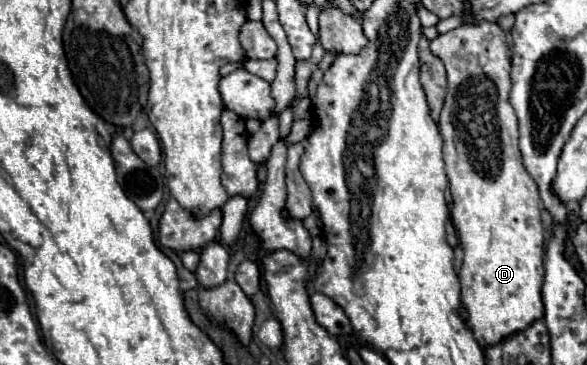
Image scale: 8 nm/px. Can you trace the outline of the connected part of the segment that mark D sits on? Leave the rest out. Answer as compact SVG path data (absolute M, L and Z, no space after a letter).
M471 22L465 24L471 28L455 28L447 34L439 34L435 40L431 40L431 52L435 52L435 56L439 56L445 64L447 70L447 78L449 78L449 90L447 90L447 98L445 98L445 106L441 110L441 118L439 118L439 128L441 128L441 136L445 140L445 164L447 164L447 176L449 176L449 186L451 186L451 194L453 194L453 210L451 210L451 218L453 224L459 232L459 242L463 246L465 258L459 270L459 284L461 284L461 308L465 308L467 312L467 326L471 328L477 344L481 348L489 348L495 346L499 342L503 342L507 336L517 334L521 330L525 330L527 326L531 326L535 320L539 320L543 316L543 302L541 302L541 284L543 284L543 226L541 226L541 198L539 198L539 190L535 188L535 182L531 180L529 172L523 168L523 160L521 160L521 152L517 146L517 138L519 138L519 130L517 130L517 116L515 110L509 104L509 90L511 90L511 80L509 80L509 70L511 70L511 46L509 46L509 38L505 36L505 32L495 24L495 22Z

